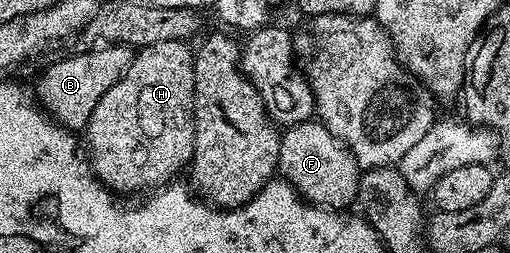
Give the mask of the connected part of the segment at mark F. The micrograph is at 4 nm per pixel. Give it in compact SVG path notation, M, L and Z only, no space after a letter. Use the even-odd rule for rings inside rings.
M316 118L290 124L281 132L277 166L280 175L296 188L297 195L311 204L345 210L356 201L363 169L345 143Z

